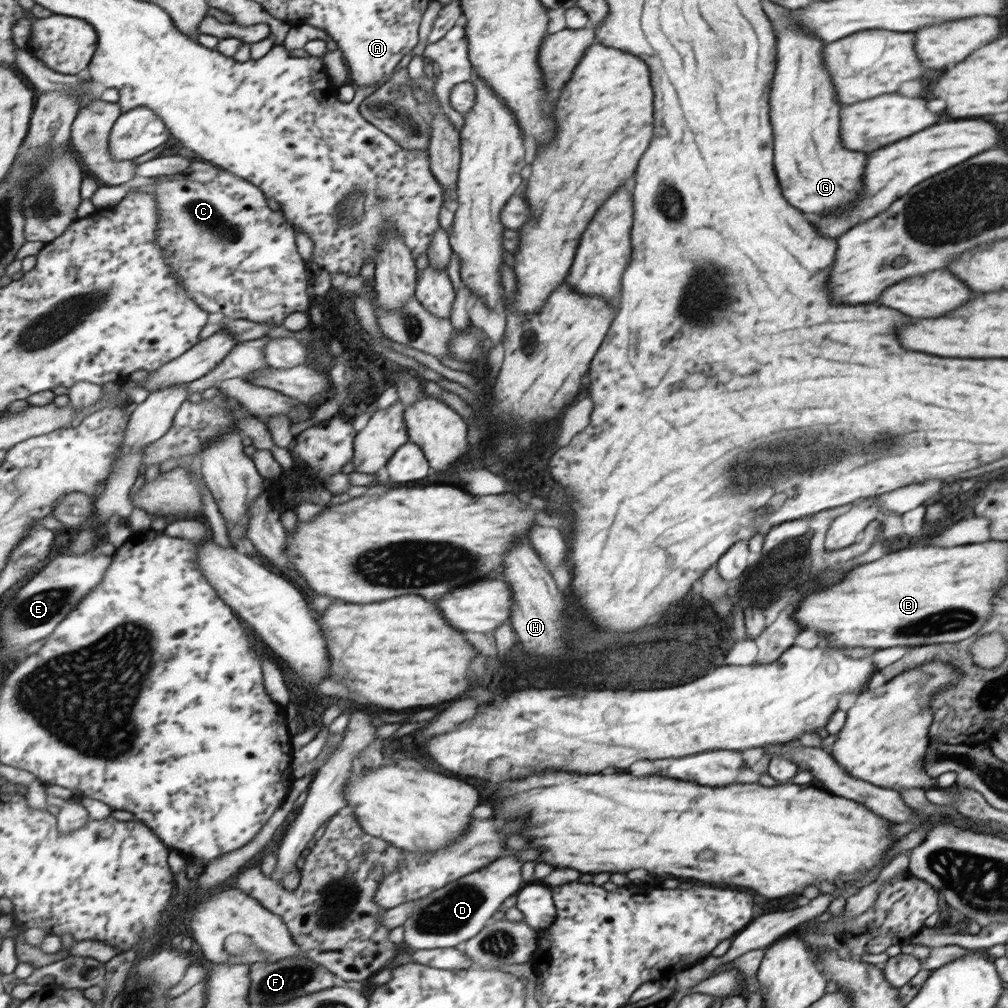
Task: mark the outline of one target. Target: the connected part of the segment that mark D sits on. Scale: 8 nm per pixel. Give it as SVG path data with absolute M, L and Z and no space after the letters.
M515 856L507 858L497 858L493 866L485 866L474 870L473 873L466 874L464 877L456 878L448 882L445 886L433 890L432 893L426 894L423 898L417 900L417 904L412 906L410 915L403 921L403 941L413 950L434 949L434 948L451 948L459 942L469 940L475 936L485 926L491 915L498 910L497 904L501 904L505 898L513 896L519 886L521 886L521 872L519 872L523 862Z

